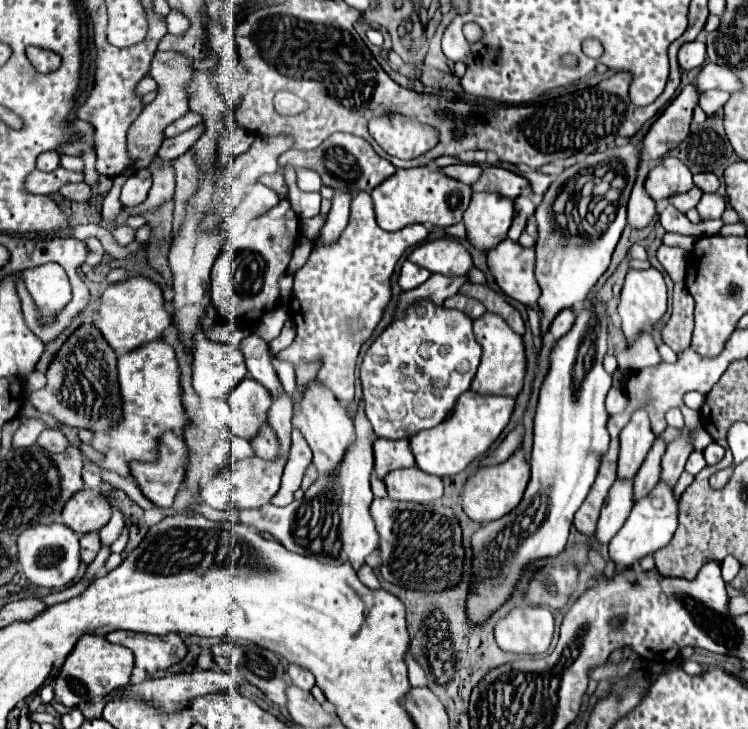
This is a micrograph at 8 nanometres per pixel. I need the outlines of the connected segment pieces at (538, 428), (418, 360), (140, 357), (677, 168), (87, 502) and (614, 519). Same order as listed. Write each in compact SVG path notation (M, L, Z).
M588 299L584 307L572 307L572 311L576 321L552 347L550 369L540 389L530 459L532 475L526 493L514 511L484 525L474 535L474 583L472 595L468 595L468 613L476 623L510 597L528 561L556 557L564 549L574 513L586 499L610 445L604 399L612 387L612 375L602 365L608 353L608 305Z
M432 301L410 305L402 319L374 339L360 365L364 413L374 433L396 441L440 425L458 397L470 389L480 357L482 347L474 337L472 319L464 311L432 305Z
M150 341L118 357L118 379L124 397L122 421L108 433L94 433L92 447L106 455L102 469L130 477L130 461L154 461L156 445L164 431L182 429L188 423L180 401L180 369L174 349L164 341Z
M666 157L662 159L646 177L644 189L646 193L656 201L666 201L672 195L686 193L694 187L692 183L692 173L690 169L680 163L676 157Z
M80 489L74 493L70 501L64 505L62 523L68 525L76 535L84 535L90 531L100 531L108 523L112 515L112 507L100 493L90 489Z
M616 479L614 485L608 491L608 497L602 505L598 529L594 533L596 541L600 543L610 543L610 539L620 531L624 525L632 505L634 505L634 489L632 489L634 479Z

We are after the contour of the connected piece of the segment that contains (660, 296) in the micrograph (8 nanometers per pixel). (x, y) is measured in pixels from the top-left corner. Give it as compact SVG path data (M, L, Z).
M650 267L646 271L634 271L630 269L620 293L620 303L618 303L618 315L622 319L622 331L626 335L628 345L632 345L640 333L652 331L658 321L666 313L666 283L664 277L658 269Z

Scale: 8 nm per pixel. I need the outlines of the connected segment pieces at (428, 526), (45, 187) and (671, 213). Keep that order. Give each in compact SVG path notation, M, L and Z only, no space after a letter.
M378 478L371 480L371 489L376 499L370 505L370 515L380 535L382 577L394 585L412 591L452 589L452 585L462 579L462 565L466 553L462 545L462 527L454 511L442 505L436 511L432 505L394 501L386 497L388 494L384 481Z
M64 167L52 172L35 169L26 178L25 189L32 194L50 195L60 191L64 185L80 183L82 179L84 179L82 173L74 173Z
M666 205L662 211L660 211L660 223L666 231L672 231L672 233L680 233L680 235L702 235L704 231L704 223L702 225L694 225L688 221L688 217L684 213L680 213L674 205Z

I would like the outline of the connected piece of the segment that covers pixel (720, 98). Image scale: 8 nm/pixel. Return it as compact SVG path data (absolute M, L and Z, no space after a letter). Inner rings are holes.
M708 91L700 97L700 107L704 109L706 115L714 115L718 109L724 107L728 97L730 97L730 93L724 93L724 91Z

